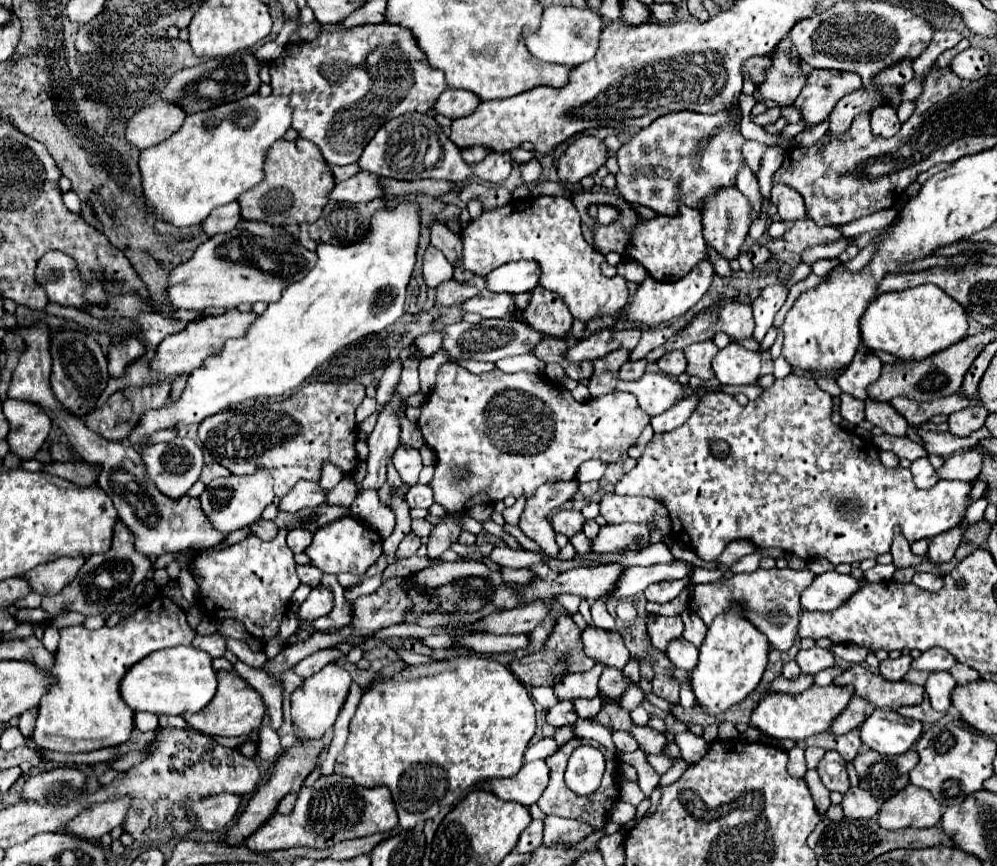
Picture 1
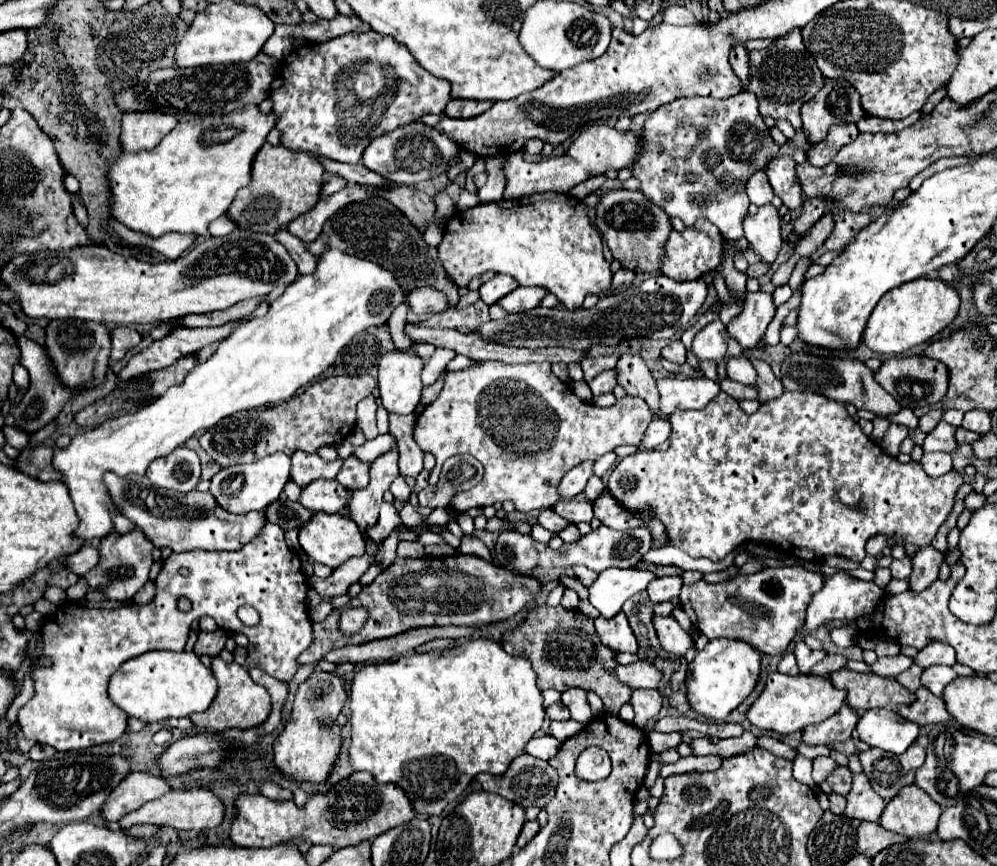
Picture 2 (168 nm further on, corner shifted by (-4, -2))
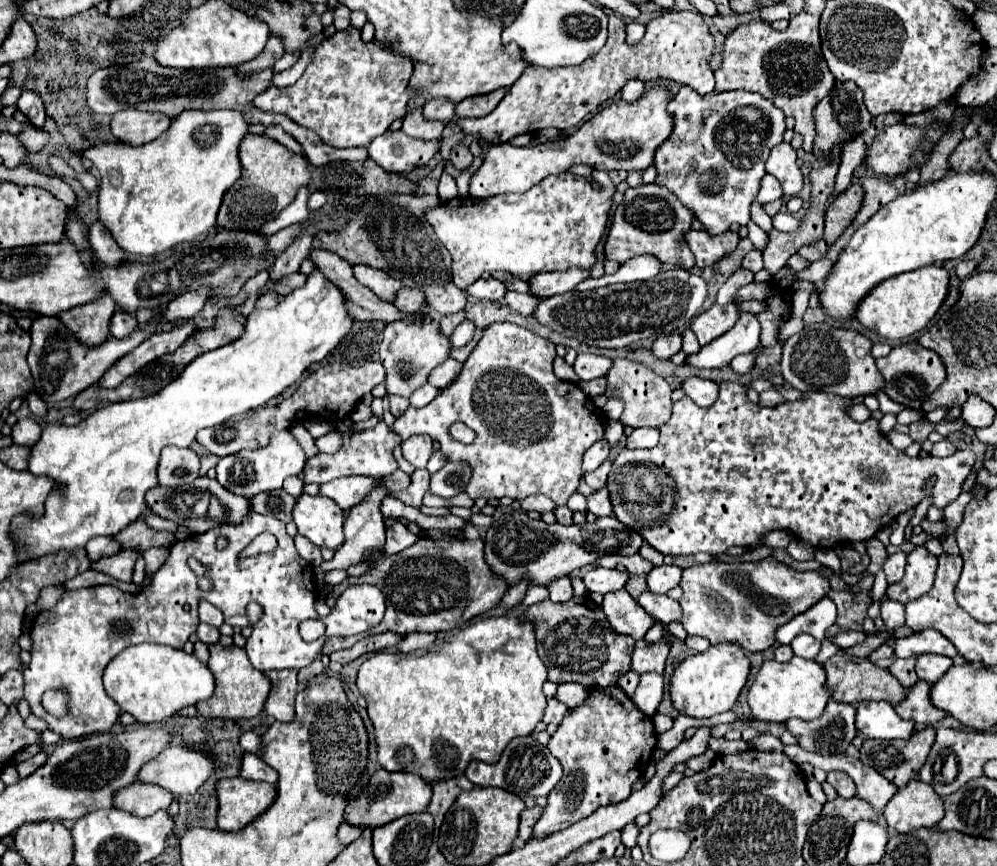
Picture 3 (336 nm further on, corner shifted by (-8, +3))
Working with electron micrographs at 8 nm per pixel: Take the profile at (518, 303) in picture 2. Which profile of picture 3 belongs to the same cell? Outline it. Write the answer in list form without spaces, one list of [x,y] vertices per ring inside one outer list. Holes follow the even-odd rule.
[[[576,266],[564,270],[564,272],[540,272],[534,278],[530,278],[530,292],[548,298],[554,294],[564,294],[574,290],[582,280],[590,278],[590,270],[580,270]]]

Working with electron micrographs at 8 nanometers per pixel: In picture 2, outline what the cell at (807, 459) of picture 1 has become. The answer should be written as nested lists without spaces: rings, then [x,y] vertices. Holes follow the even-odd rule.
[[[720,391],[704,409],[698,411],[676,411],[670,415],[672,423],[672,435],[670,435],[670,447],[666,451],[638,451],[630,457],[620,459],[620,463],[612,469],[608,479],[608,491],[628,509],[640,509],[644,505],[652,505],[656,511],[656,517],[666,525],[670,545],[680,547],[690,557],[706,557],[710,561],[722,561],[730,551],[740,547],[742,543],[760,543],[760,545],[772,545],[780,549],[786,555],[812,561],[812,559],[824,559],[828,555],[846,557],[854,563],[860,563],[864,555],[864,545],[870,537],[884,535],[888,539],[888,547],[904,547],[908,543],[916,547],[926,547],[934,539],[940,525],[946,521],[948,513],[954,507],[956,491],[962,487],[964,479],[958,471],[950,471],[942,475],[940,479],[928,479],[924,475],[924,469],[920,463],[900,463],[896,457],[886,455],[878,443],[874,443],[870,437],[862,433],[858,423],[852,421],[852,417],[846,413],[844,405],[840,401],[832,401],[820,393],[814,391],[784,391],[778,399],[770,399],[758,407],[756,413],[748,415],[740,409],[738,401]]]

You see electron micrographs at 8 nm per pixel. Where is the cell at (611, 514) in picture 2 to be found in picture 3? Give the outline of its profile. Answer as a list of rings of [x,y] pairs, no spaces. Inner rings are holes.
[[[606,488],[592,492],[586,498],[586,502],[588,502],[588,512],[592,512],[596,516],[612,516],[612,504],[610,504]]]

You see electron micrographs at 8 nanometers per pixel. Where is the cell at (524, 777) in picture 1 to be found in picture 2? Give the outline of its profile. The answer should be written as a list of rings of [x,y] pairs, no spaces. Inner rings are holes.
[[[528,753],[516,757],[504,775],[496,777],[496,775],[490,775],[490,773],[480,773],[476,777],[476,781],[484,787],[484,791],[502,795],[504,799],[508,799],[508,801],[512,801],[516,805],[522,805],[522,807],[532,807],[532,805],[544,807],[552,799],[552,795],[554,795],[554,791],[558,787],[556,769],[550,767],[548,761],[536,759],[536,757],[528,755]]]

